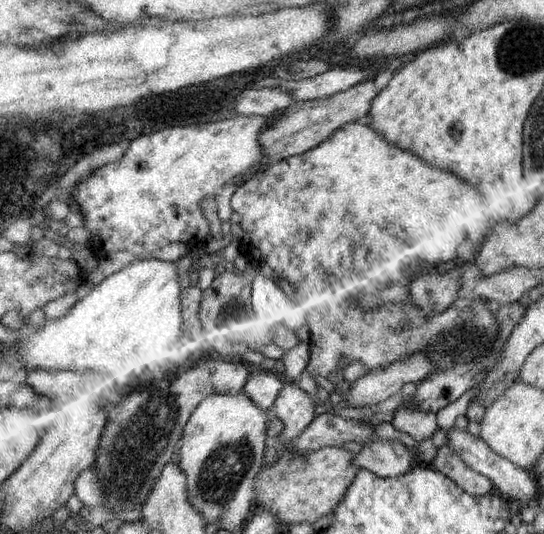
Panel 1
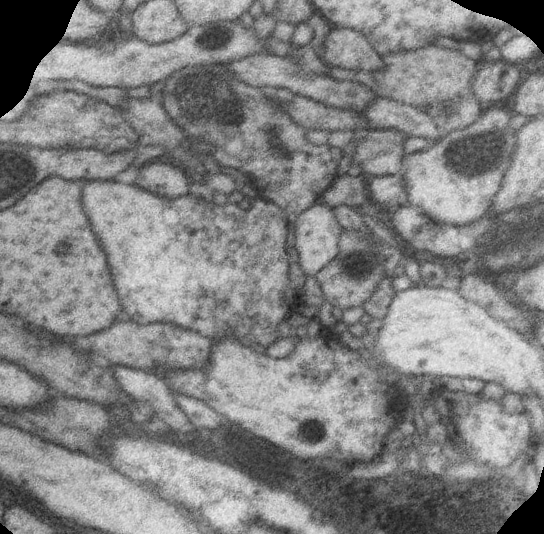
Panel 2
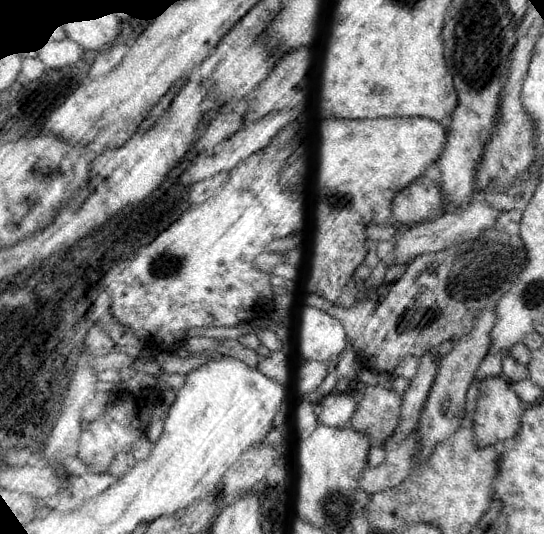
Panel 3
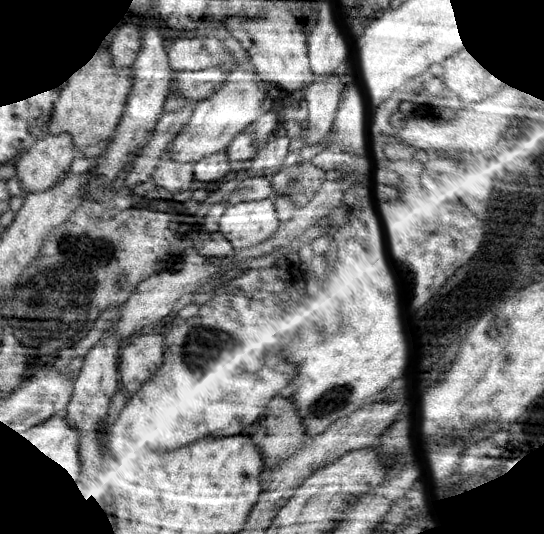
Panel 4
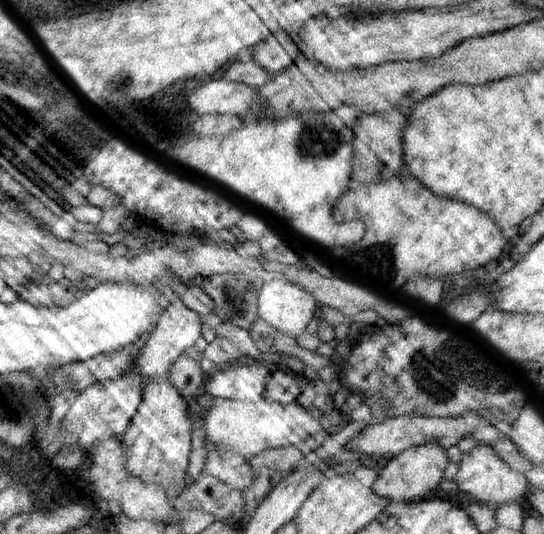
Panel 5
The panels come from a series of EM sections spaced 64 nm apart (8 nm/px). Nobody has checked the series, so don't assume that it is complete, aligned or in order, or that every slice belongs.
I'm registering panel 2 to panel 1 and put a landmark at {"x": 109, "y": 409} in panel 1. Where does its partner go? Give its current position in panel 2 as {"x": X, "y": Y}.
{"x": 520, "y": 281}

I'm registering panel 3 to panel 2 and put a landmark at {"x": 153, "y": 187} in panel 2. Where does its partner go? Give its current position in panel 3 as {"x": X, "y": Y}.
{"x": 412, "y": 193}

